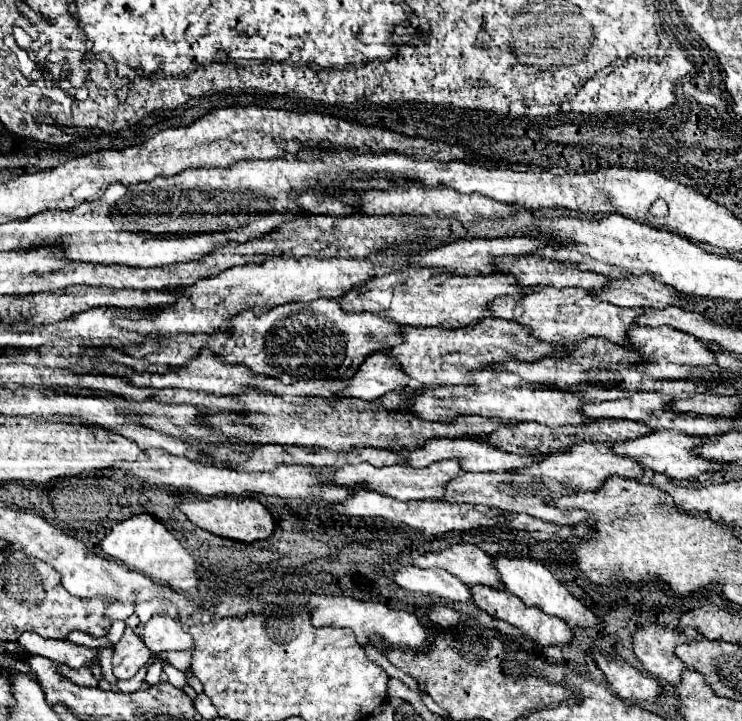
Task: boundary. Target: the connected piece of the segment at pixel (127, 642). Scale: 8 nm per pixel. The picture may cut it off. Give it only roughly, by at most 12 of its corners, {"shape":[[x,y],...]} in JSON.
{"shape":[[126,628],[114,644],[112,672],[132,678],[152,652]]}

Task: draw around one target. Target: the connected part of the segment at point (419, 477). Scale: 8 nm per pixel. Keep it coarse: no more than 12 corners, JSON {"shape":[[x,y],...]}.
{"shape":[[460,462],[428,468],[348,464],[322,468],[338,482],[370,482],[398,500],[442,500]]}

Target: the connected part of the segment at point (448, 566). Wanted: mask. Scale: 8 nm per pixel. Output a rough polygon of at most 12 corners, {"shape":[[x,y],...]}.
{"shape":[[474,544],[416,556],[420,568],[438,566],[466,586],[502,588],[490,556]]}

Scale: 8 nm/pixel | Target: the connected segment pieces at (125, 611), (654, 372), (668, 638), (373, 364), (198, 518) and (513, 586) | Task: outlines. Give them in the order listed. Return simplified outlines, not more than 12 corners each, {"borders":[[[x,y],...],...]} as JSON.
{"borders":[[[132,604],[110,606],[110,620],[126,620],[134,614]],[[636,326],[640,374],[700,380],[724,374],[708,346],[668,326]],[[658,624],[636,630],[634,654],[648,674],[678,684],[678,642],[702,638],[694,628]],[[372,354],[344,396],[374,400],[406,388],[400,362]],[[180,496],[192,524],[248,542],[276,528],[252,498],[204,500]],[[492,556],[500,582],[526,606],[570,626],[594,626],[556,576],[534,558]]]}

